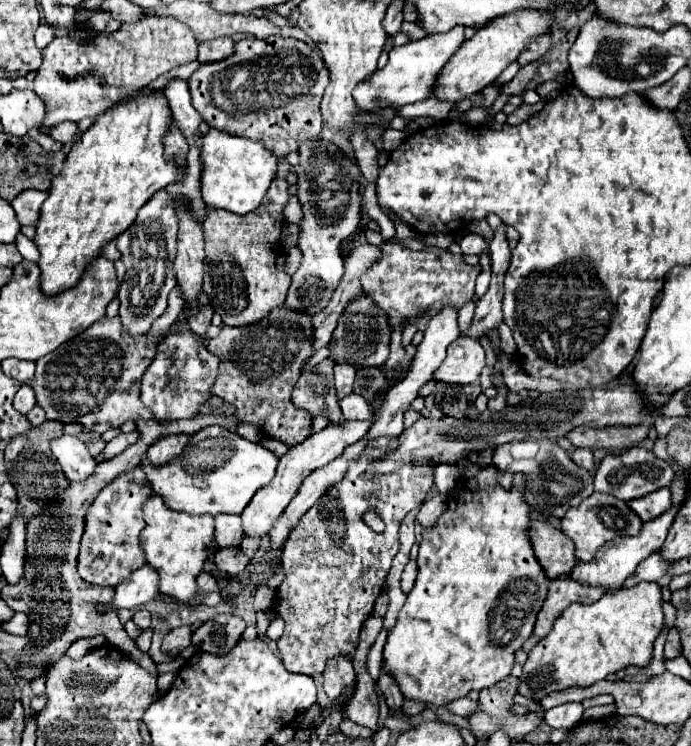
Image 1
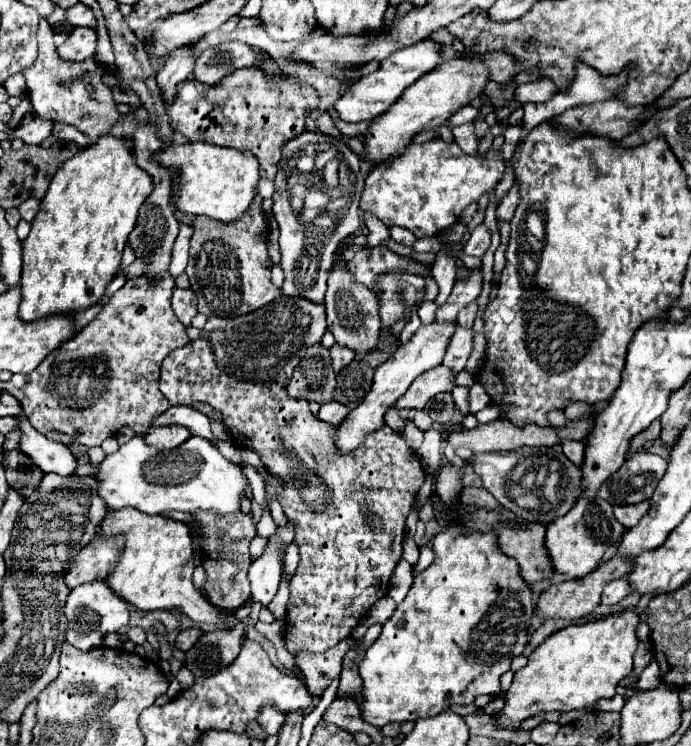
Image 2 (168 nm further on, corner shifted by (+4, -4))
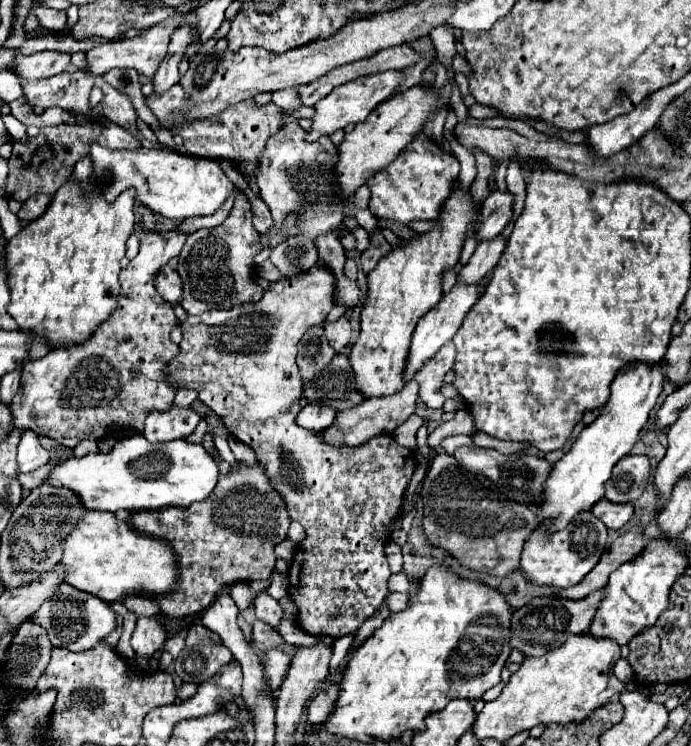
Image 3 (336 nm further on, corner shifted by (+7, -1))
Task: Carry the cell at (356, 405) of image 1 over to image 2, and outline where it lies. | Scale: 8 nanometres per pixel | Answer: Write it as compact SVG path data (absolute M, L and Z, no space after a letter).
M333 400L333 402L321 406L317 418L323 420L323 422L327 422L327 424L337 426L337 424L341 424L347 418L347 414L349 414L349 408L347 406L341 406L341 402L335 402Z

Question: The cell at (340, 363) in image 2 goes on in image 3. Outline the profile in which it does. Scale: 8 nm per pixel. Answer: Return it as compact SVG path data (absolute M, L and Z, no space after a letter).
M346 315L340 317L340 319L334 321L334 323L326 323L326 325L324 325L324 331L326 331L326 337L328 337L330 345L336 349L336 353L344 351L346 345L350 343L350 333L352 333L352 329L350 329L350 321L348 321Z

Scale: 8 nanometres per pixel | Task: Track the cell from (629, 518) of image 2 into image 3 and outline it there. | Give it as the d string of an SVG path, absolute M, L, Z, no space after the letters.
M600 499L592 507L592 513L602 519L608 529L622 529L634 515L634 507L630 503L610 503L608 499Z

